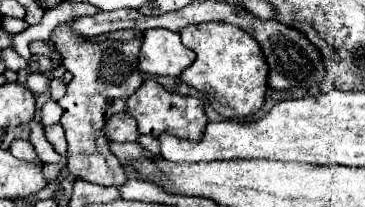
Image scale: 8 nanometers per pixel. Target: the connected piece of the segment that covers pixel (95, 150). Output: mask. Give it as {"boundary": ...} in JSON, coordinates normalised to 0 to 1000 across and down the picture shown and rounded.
{"boundary":[[[186,116],[151,135],[137,184],[170,251],[181,338],[203,357],[203,386],[186,406],[175,473],[159,493],[175,531],[164,599],[175,609],[186,676],[181,802],[208,860],[241,870],[252,889],[334,899],[351,870],[351,850],[334,821],[318,754],[307,754],[301,734],[301,676],[285,647],[285,609],[301,560],[345,531],[345,483],[389,406],[389,367],[378,338],[378,251],[389,193],[373,184],[356,203],[252,213],[236,184],[197,164]]]}

